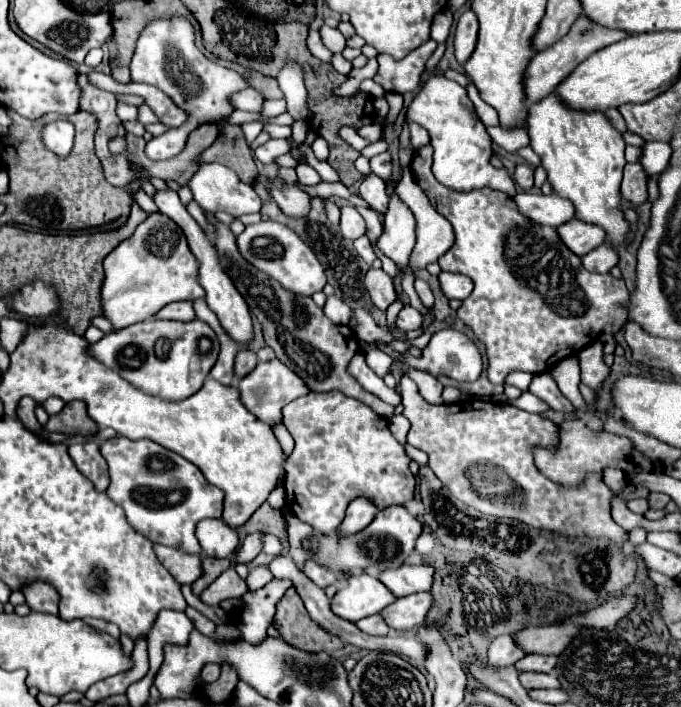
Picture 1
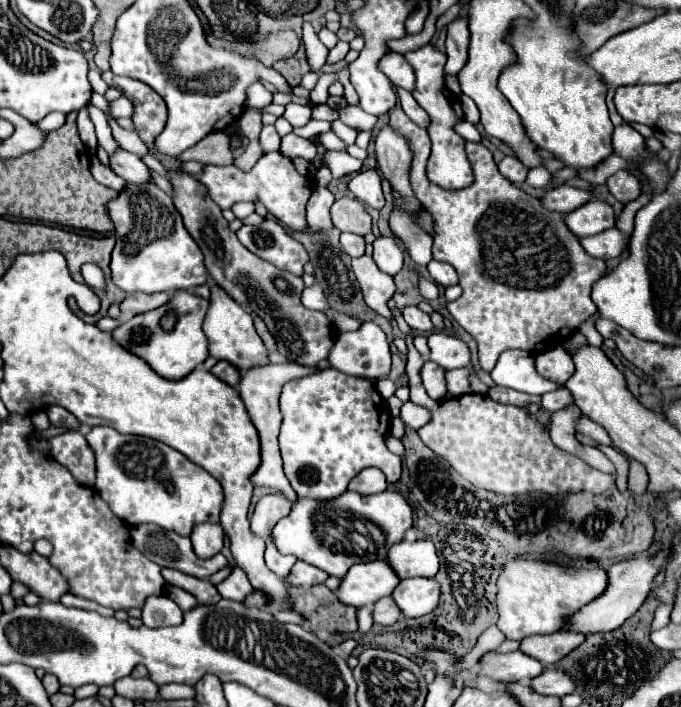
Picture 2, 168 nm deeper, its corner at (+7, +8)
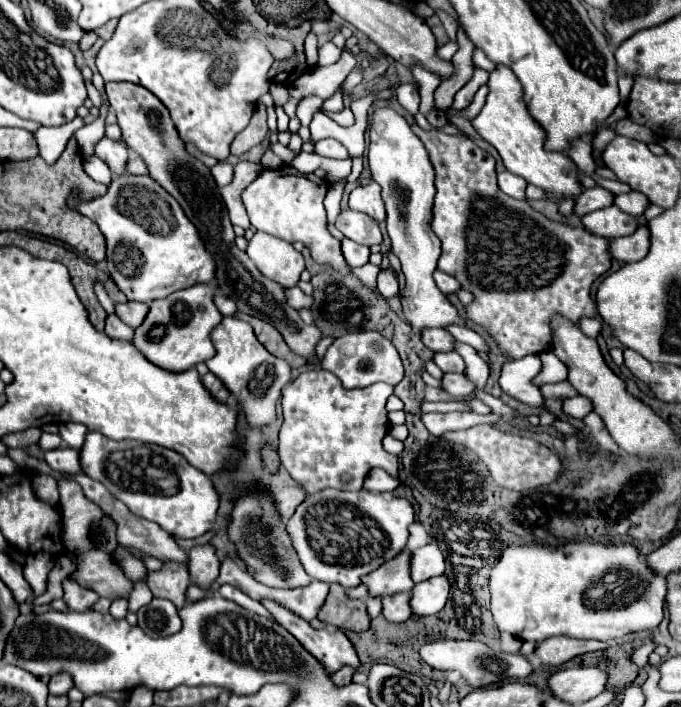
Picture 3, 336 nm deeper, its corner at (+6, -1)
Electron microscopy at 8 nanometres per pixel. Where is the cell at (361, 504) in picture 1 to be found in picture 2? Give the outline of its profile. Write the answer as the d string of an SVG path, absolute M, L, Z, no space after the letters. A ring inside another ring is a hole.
M368 467L366 471L358 473L352 481L350 481L350 487L348 491L358 491L360 495L374 495L374 493L382 493L386 491L388 483L386 483L386 477L380 469L374 469L374 467Z

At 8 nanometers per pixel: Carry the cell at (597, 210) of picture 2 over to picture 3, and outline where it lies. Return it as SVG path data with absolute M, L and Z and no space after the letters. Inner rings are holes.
M615 204L601 208L601 210L595 210L591 214L585 214L583 224L591 234L597 234L603 238L629 236L639 228L637 218L633 218L627 212L621 212Z

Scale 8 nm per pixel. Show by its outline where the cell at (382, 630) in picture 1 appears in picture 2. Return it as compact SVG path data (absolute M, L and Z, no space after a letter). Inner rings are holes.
M382 597L380 601L374 603L374 611L372 611L374 623L380 625L392 625L400 619L400 609L396 607L396 603L392 601L392 597Z

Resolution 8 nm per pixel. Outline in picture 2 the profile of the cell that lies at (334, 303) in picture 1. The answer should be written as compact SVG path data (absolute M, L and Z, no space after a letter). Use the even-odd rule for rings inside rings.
M318 283L312 287L306 287L302 293L302 305L308 309L318 309L318 311L328 311L330 305L326 303L326 295Z

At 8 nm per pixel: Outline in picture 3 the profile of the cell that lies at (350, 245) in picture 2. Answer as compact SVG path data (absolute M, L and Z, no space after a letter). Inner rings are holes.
M343 238L343 256L345 256L345 260L347 260L347 264L351 266L351 268L355 268L355 266L363 266L363 264L367 264L369 262L369 248L367 246L361 246L361 244L357 244L357 242L353 242L353 240L347 240L347 238Z

